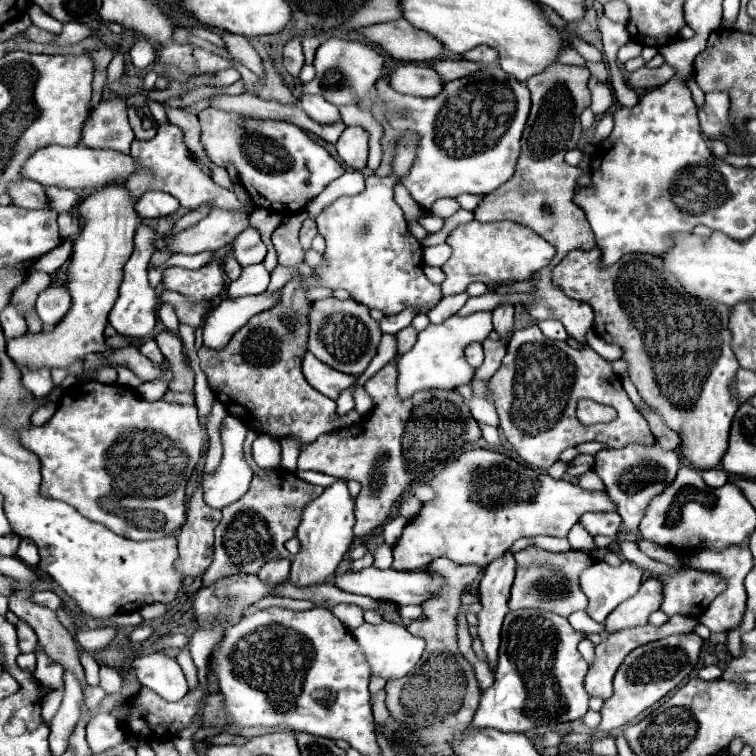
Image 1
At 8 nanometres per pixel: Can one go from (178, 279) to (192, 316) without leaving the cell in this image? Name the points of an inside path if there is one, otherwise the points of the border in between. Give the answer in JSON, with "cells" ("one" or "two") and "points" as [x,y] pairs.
{"cells":"two","points":[[165,290],[178,292],[180,295],[183,295],[188,300],[188,303],[193,303],[194,305],[200,304],[204,301],[213,304]]}

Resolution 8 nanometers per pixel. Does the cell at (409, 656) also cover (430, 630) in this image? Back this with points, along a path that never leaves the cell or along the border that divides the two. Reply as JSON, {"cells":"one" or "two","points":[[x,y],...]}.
{"cells":"two","points":[[386,681],[407,676],[419,663],[425,651],[426,640],[411,634],[407,624]]}

